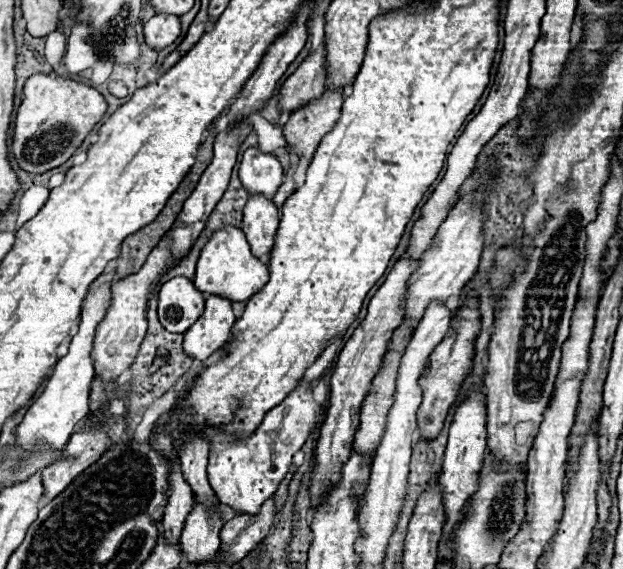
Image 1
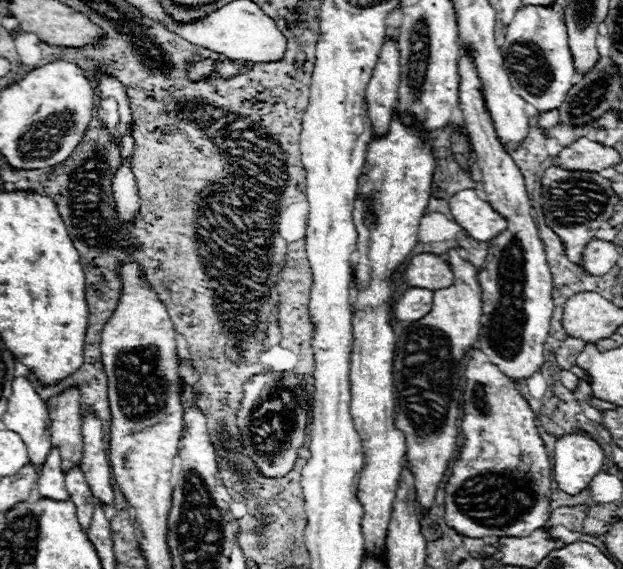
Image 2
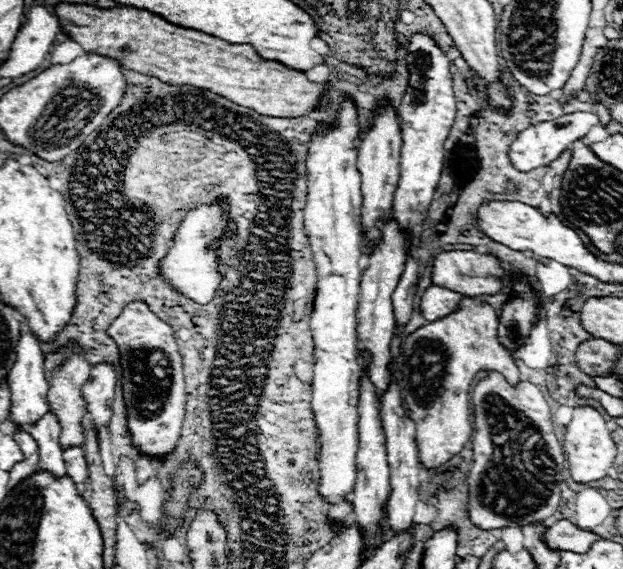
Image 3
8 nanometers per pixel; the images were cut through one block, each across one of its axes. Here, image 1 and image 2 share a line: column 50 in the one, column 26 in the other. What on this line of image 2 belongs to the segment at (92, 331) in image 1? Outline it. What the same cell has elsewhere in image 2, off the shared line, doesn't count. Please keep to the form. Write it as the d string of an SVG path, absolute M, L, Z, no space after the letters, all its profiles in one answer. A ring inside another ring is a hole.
M28 376L14 378L12 396L8 398L8 410L2 416L2 424L20 434L28 448L30 462L42 468L44 456L50 450L50 416L46 402L38 396Z

